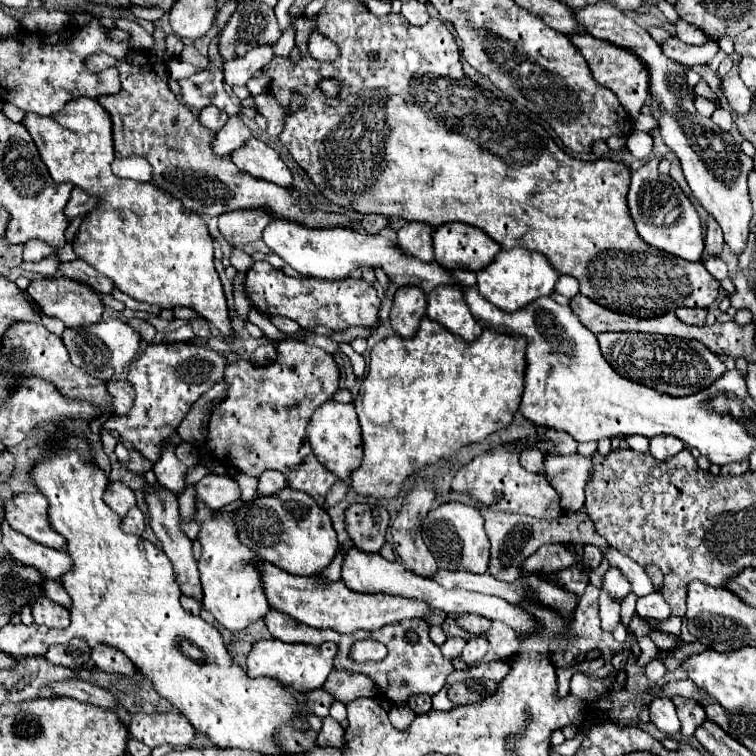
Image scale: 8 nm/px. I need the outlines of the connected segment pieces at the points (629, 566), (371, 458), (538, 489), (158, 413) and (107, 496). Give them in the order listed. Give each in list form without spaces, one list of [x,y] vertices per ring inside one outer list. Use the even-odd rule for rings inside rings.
[[[609,546],[609,548],[607,548],[607,562],[609,562],[609,566],[615,566],[615,568],[621,570],[621,574],[631,582],[633,592],[635,592],[637,596],[647,596],[647,594],[655,592],[655,590],[651,588],[651,580],[647,578],[643,566],[639,566],[637,562],[633,562],[629,556],[617,552],[615,548]]]
[[[427,316],[421,318],[419,330],[413,338],[401,338],[395,334],[377,342],[371,350],[369,372],[353,402],[363,430],[363,460],[351,474],[351,486],[365,496],[391,498],[399,492],[403,480],[419,472],[425,464],[451,456],[463,444],[479,442],[489,434],[507,428],[513,414],[519,410],[523,396],[527,366],[525,348],[525,336],[499,334],[489,328],[485,328],[477,340],[465,342]]]
[[[501,444],[495,450],[473,458],[455,474],[451,488],[455,492],[467,492],[495,510],[517,512],[535,518],[559,518],[559,494],[547,484],[547,480],[543,480],[543,476],[527,472],[519,464],[519,454],[521,450],[515,450],[511,444]]]
[[[155,342],[149,344],[129,366],[127,380],[135,388],[135,404],[125,416],[109,416],[101,428],[117,430],[123,442],[139,448],[149,460],[161,458],[161,444],[177,432],[177,426],[193,406],[223,374],[227,360],[219,352],[187,342]]]
[[[111,482],[107,486],[107,492],[103,494],[103,500],[121,518],[127,514],[129,508],[135,506],[135,494],[133,494],[133,490],[127,484],[123,484],[123,482]]]

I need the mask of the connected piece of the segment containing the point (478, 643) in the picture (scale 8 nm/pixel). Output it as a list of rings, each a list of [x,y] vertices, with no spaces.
[[[477,636],[477,638],[471,638],[467,642],[461,658],[463,658],[463,662],[471,664],[475,660],[481,660],[485,654],[487,654],[487,638],[485,636]]]

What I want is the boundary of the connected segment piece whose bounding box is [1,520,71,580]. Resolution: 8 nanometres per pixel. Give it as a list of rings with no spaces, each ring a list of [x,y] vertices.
[[[5,520],[1,522],[1,530],[3,530],[3,546],[11,552],[11,556],[19,560],[19,564],[23,566],[37,568],[43,578],[59,580],[65,572],[71,570],[71,556],[67,552],[35,544],[27,536],[15,532]]]

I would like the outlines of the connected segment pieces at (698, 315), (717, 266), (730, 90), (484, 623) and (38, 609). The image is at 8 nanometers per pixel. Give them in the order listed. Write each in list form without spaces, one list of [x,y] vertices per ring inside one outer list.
[[[679,308],[675,314],[685,324],[703,326],[705,324],[705,316],[707,316],[707,310],[705,308]]]
[[[720,257],[707,258],[703,265],[717,281],[728,277],[727,265]]]
[[[731,76],[725,82],[721,82],[721,86],[717,88],[729,102],[731,110],[737,114],[747,114],[751,108],[751,92],[749,88],[743,84],[743,80],[739,76]]]
[[[461,614],[461,616],[455,616],[455,624],[469,634],[485,634],[491,626],[491,620],[475,614]]]
[[[39,596],[39,600],[33,604],[33,618],[35,624],[49,628],[67,628],[67,624],[71,622],[69,610],[45,596]]]

